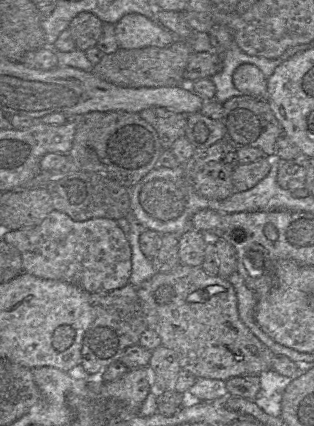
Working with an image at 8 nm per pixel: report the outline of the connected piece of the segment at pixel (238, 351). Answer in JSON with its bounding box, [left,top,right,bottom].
[137,263,273,381]

